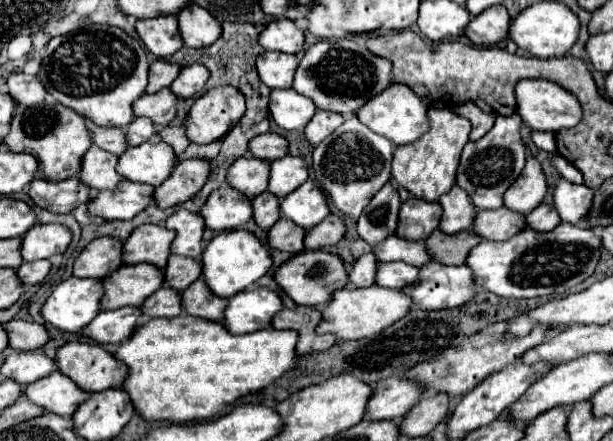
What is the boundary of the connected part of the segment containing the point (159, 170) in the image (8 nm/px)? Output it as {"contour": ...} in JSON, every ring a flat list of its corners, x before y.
{"contour":[[145,142,135,148,127,148,119,156,117,172,131,182,159,186,175,166,175,152,165,142]]}

